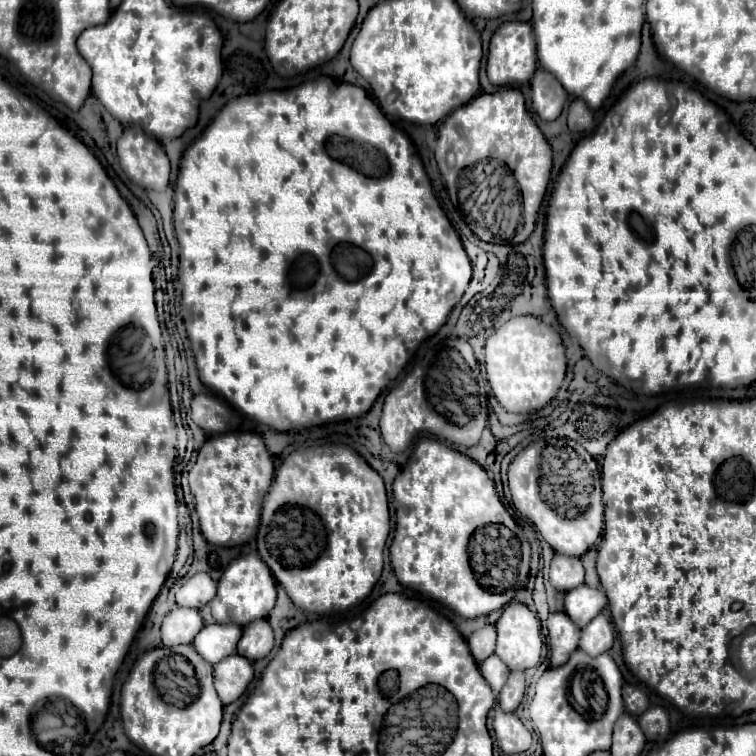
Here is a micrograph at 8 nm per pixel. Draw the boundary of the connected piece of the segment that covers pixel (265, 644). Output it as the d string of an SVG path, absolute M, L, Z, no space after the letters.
M256 620L244 626L244 634L238 642L238 654L256 662L270 654L274 648L274 632L266 620Z

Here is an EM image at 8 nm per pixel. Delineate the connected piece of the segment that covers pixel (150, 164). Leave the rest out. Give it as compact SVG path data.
M130 126L118 140L118 158L124 174L146 190L166 190L170 162L156 138L144 134L140 126Z

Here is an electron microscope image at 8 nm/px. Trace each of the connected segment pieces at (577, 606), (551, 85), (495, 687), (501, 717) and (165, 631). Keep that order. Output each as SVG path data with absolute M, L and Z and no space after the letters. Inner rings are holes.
M586 584L566 592L566 614L572 618L572 622L578 628L584 628L594 616L602 612L602 608L608 604L606 594L600 588L590 588Z
M538 68L534 78L532 78L532 108L534 112L546 120L546 122L554 122L564 104L566 104L566 90L562 88L562 84L546 70Z
M496 654L488 656L488 658L480 664L480 672L482 672L484 680L490 684L490 688L492 688L494 694L498 694L498 692L502 690L502 686L506 684L506 678L508 678L508 674L510 674L508 666L506 666Z
M496 710L494 714L494 736L504 754L520 754L532 744L532 734L520 718L502 710Z
M176 606L162 622L162 644L166 648L190 644L202 626L204 622L198 610Z

